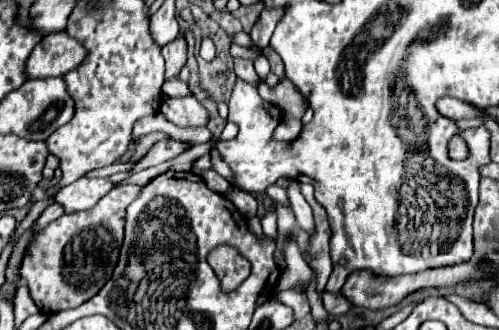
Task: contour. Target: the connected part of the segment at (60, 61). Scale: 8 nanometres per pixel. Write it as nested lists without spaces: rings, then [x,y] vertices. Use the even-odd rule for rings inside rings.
[[[54,32],[34,48],[26,62],[28,78],[64,76],[72,68],[78,68],[88,56],[86,48],[66,32]]]

